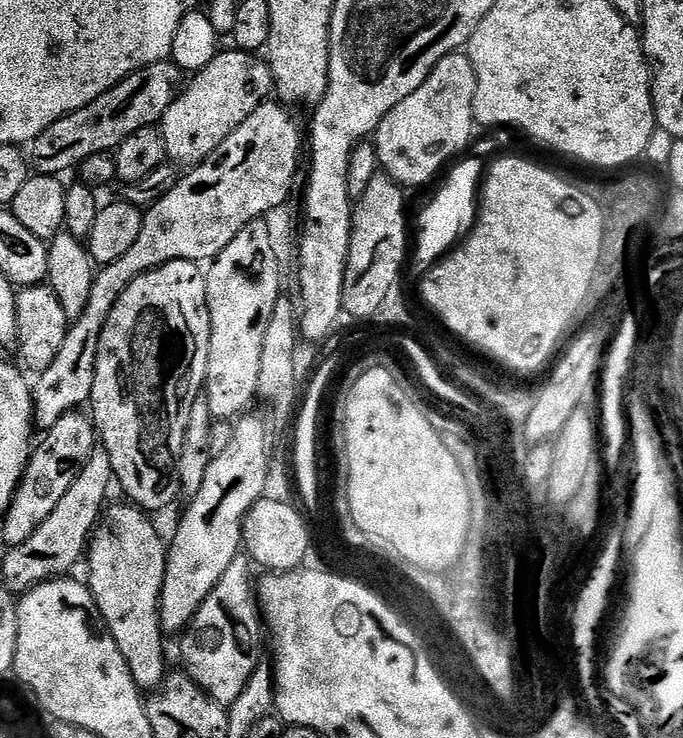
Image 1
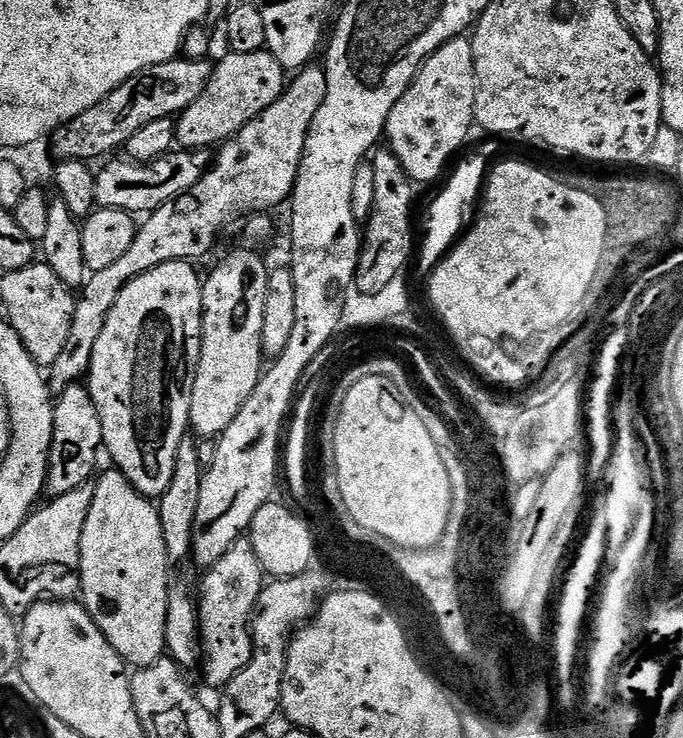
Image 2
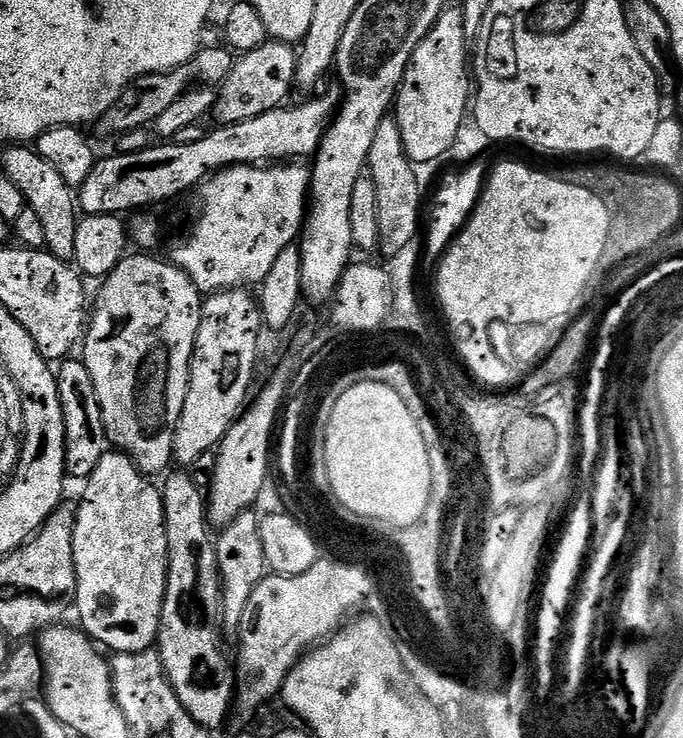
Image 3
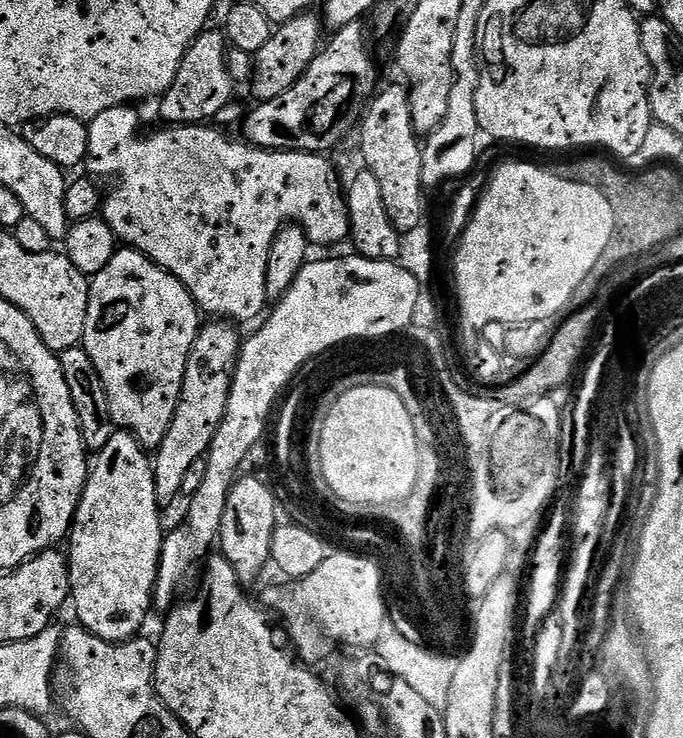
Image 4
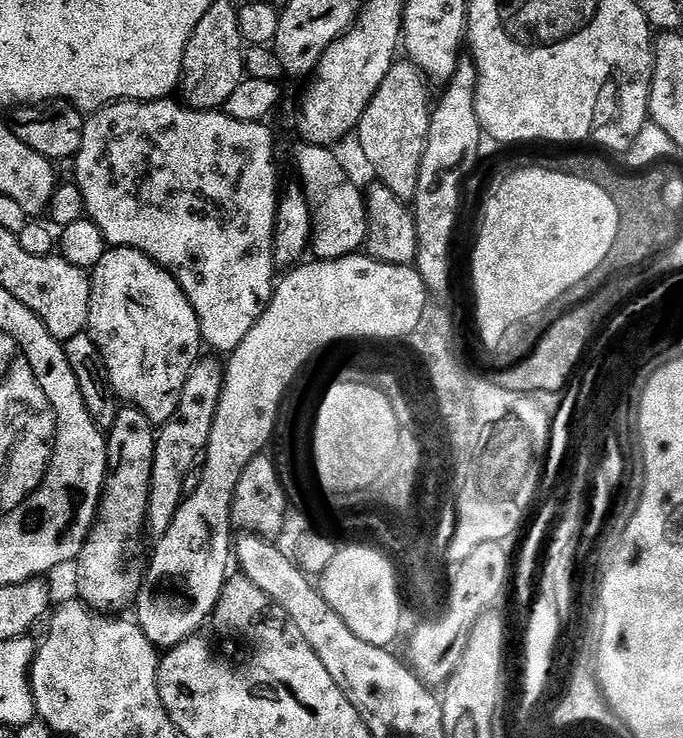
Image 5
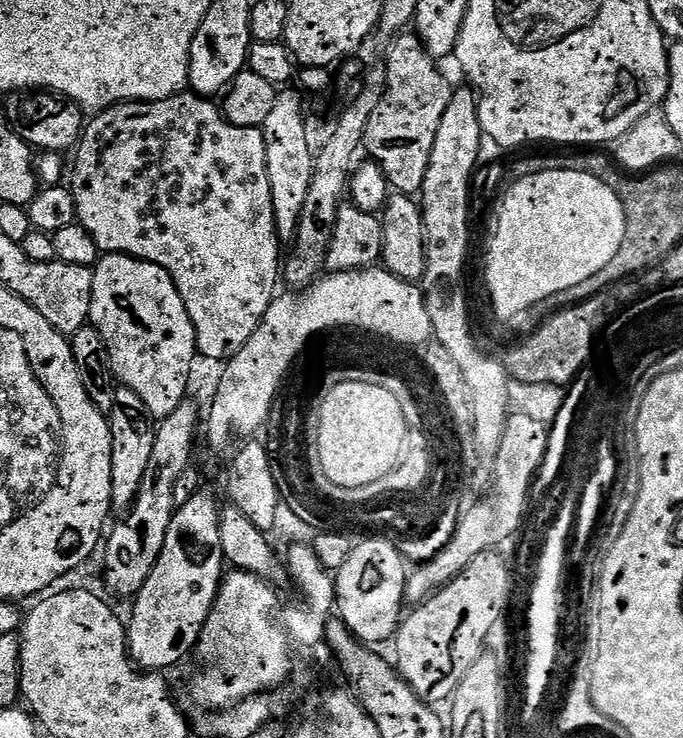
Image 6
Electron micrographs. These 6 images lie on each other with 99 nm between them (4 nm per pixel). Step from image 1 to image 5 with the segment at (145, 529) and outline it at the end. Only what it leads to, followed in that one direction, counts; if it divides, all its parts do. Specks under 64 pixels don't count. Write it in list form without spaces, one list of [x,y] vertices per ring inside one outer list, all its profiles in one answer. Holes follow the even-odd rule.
[[[121,407],[116,415],[114,426],[107,433],[108,441],[108,476],[104,479],[104,492],[100,496],[100,508],[96,512],[96,523],[82,546],[79,556],[74,561],[76,568],[76,588],[79,599],[89,608],[101,613],[115,613],[115,608],[124,608],[135,601],[144,583],[146,560],[140,557],[140,531],[144,528],[144,519],[150,516],[148,495],[152,489],[152,467],[157,433],[154,425],[137,408]]]

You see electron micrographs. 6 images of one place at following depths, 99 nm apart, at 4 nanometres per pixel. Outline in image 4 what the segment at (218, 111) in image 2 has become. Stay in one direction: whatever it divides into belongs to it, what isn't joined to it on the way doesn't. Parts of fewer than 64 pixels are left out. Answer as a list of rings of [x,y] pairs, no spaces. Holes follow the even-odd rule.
[[[315,11],[301,12],[293,20],[287,20],[273,31],[270,42],[262,46],[260,52],[254,56],[254,71],[250,81],[250,89],[256,95],[257,101],[278,98],[278,94],[286,94],[302,78],[302,74],[314,62],[314,58],[322,51],[322,39],[320,40],[320,28],[322,20]]]

